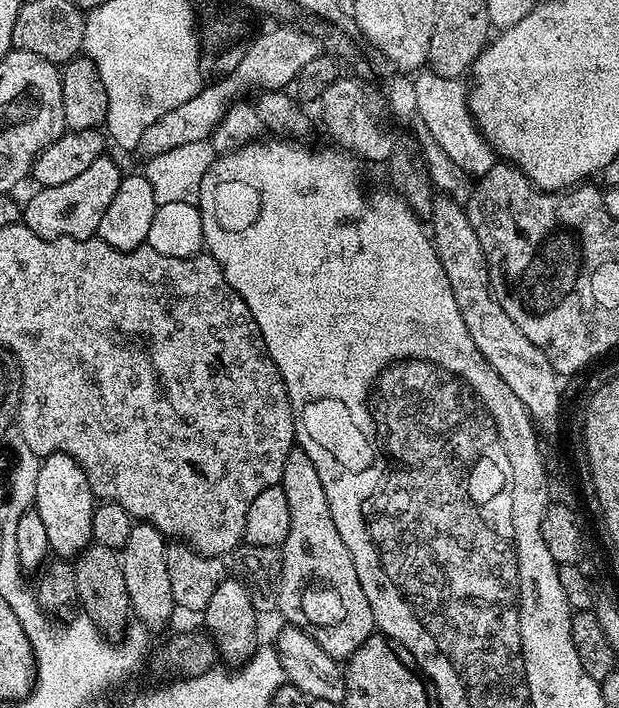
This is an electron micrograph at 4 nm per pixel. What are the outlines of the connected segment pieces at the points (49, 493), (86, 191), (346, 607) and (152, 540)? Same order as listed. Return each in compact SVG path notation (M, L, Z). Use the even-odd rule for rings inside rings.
M55 452L41 459L34 511L38 518L42 518L46 526L48 547L57 557L75 558L93 543L93 507L94 497L88 476L74 457L67 456L64 452Z
M100 156L94 166L82 170L78 178L62 182L62 186L36 190L28 201L23 201L22 222L44 240L57 240L60 236L69 236L75 240L93 239L98 230L98 222L102 222L102 214L106 214L122 179L122 171L110 156Z
M304 452L289 454L280 484L286 490L286 502L290 502L290 534L282 545L279 615L284 615L291 627L301 628L333 660L347 661L376 628L370 602L358 582L358 570L354 570L354 558L334 526L318 470Z
M136 522L130 530L130 538L118 552L122 566L122 578L126 578L131 613L137 621L146 626L166 623L172 616L172 610L174 611L169 571L166 570L168 547L166 538L153 524Z

